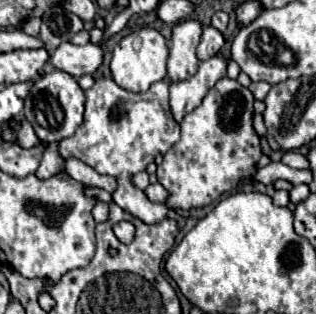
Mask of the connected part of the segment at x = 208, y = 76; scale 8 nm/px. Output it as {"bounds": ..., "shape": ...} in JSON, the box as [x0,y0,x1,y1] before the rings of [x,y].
{"bounds":[171,55,227,123],"shape":[[[215,55],[199,63],[199,71],[179,83],[171,83],[171,113],[177,123],[191,113],[207,95],[207,91],[225,75],[227,63],[221,55]]]}

